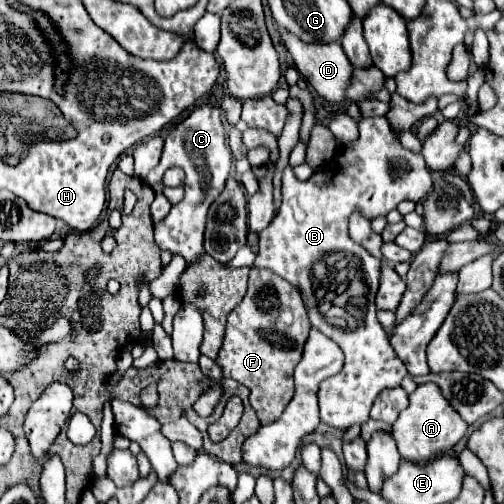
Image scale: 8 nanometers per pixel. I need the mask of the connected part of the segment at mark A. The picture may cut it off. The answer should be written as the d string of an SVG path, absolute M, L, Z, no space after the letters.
M424 383L418 385L416 391L410 395L410 405L400 411L396 423L392 425L392 437L396 439L402 459L418 463L434 459L436 455L452 449L466 435L466 429L468 425L456 413L456 409L442 397L440 387L436 387L436 383Z

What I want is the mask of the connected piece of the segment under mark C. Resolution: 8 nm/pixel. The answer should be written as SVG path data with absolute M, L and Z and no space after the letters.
M214 105L196 107L172 133L166 137L164 151L160 163L146 175L146 183L154 185L162 181L162 175L168 167L182 167L186 173L186 197L172 206L170 214L154 225L154 237L160 249L168 249L170 253L180 253L190 263L198 253L202 253L202 235L206 225L206 213L216 195L220 195L226 177L230 175L230 147L226 147L226 129L220 119L220 109Z

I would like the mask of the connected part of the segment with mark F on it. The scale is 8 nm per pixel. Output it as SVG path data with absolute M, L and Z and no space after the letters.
M252 267L246 297L228 315L226 335L216 365L222 369L224 377L250 389L250 405L262 425L274 423L290 403L294 395L292 373L302 359L310 329L300 291L276 273Z

